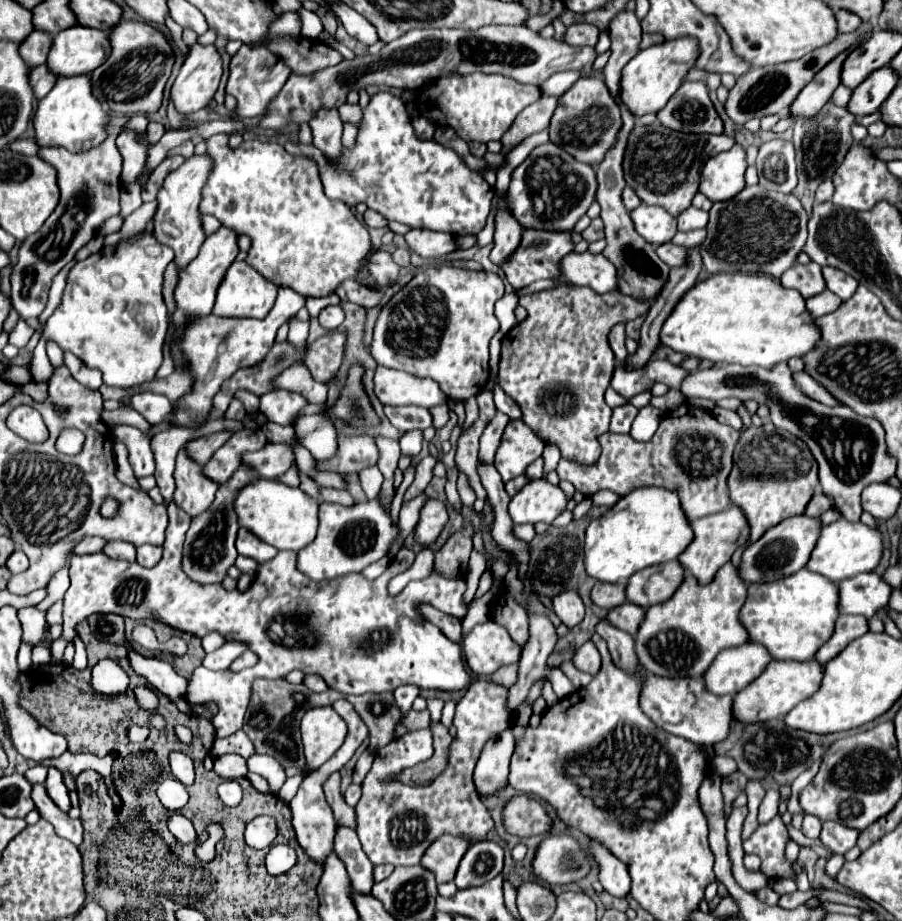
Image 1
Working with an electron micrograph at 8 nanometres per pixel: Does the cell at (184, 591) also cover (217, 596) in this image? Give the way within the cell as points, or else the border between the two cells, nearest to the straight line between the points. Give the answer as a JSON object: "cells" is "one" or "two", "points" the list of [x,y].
{"cells":"one","points":[[201,598]]}

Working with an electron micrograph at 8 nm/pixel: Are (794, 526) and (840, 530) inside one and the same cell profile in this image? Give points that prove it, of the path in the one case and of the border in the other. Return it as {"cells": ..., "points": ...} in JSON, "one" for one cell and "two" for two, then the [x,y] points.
{"cells":"two","points":[[806,568],[807,563],[810,561],[812,552],[815,550],[816,542],[818,542],[819,540],[820,530],[824,526]]}

